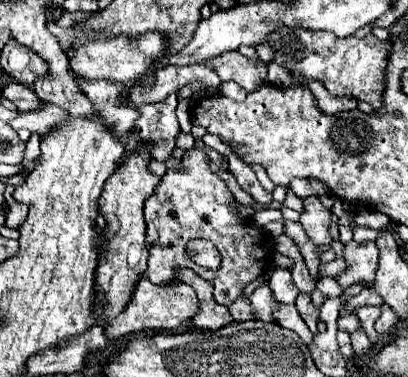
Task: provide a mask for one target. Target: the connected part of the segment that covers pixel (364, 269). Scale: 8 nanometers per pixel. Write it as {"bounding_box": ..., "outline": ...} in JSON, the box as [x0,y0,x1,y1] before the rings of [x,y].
{"bounding_box":[337,241,379,289],"outline":[[[351,241],[345,245],[343,257],[345,257],[349,269],[337,279],[337,283],[343,289],[347,289],[359,281],[365,281],[367,287],[371,287],[375,281],[375,271],[377,271],[377,263],[379,263],[379,251],[377,251],[375,241],[365,241],[365,243]]]}

